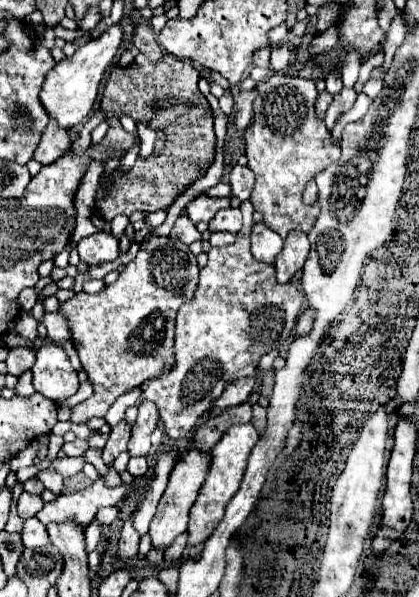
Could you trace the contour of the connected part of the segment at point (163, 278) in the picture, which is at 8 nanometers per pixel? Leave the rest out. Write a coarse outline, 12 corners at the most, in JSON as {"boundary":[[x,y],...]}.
{"boundary":[[151,236],[113,284],[61,304],[95,386],[70,421],[175,366],[175,314],[199,282]]}

